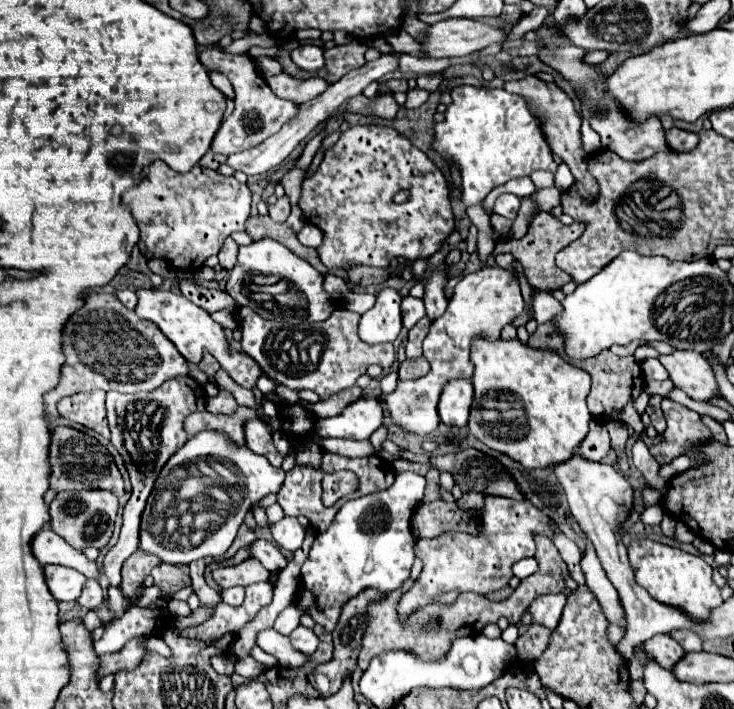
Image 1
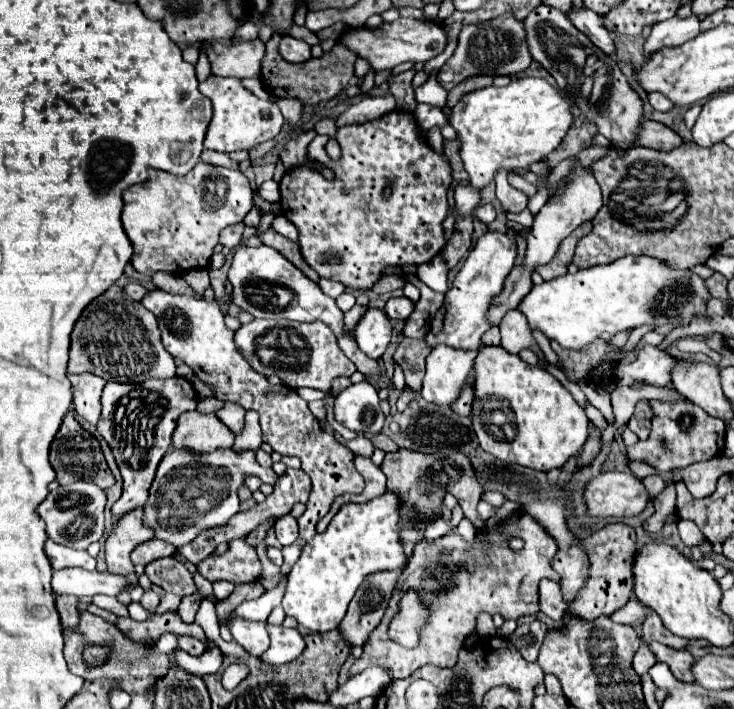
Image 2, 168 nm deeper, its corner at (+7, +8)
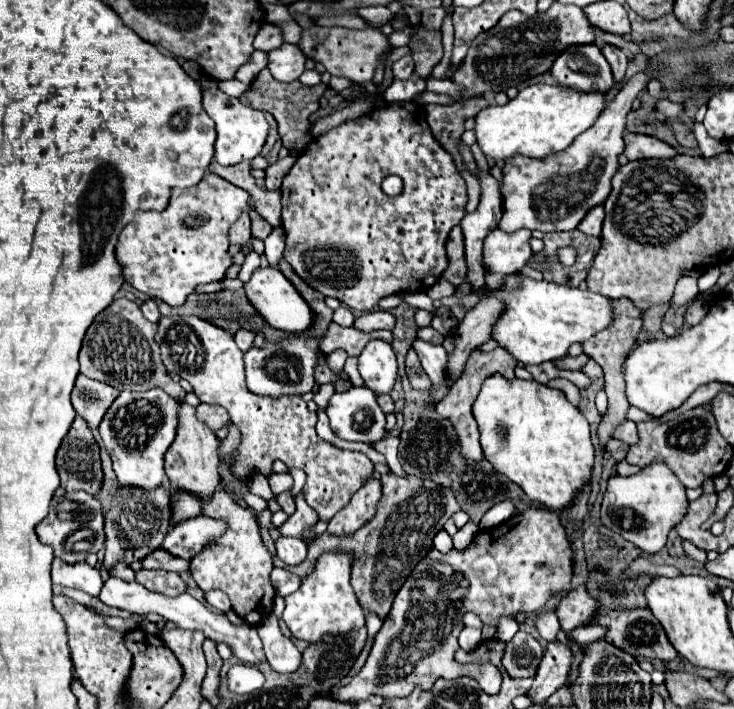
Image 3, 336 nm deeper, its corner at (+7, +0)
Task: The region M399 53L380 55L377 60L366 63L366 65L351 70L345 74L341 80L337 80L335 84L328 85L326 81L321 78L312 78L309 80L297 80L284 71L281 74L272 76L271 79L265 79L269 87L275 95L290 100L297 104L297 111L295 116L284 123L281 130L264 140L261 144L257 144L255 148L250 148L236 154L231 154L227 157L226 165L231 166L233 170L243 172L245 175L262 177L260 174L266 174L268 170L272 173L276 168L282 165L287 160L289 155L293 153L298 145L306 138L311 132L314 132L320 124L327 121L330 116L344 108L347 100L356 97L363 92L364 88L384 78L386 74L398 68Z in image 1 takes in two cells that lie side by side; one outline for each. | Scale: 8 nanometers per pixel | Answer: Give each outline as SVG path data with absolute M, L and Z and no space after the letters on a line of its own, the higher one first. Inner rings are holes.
M399 53L380 55L377 60L366 63L366 65L351 70L348 74L345 74L341 80L337 80L335 84L329 85L329 88L320 94L317 98L313 98L308 102L303 102L297 105L297 111L295 116L287 120L284 123L281 130L264 140L261 144L257 144L255 148L250 148L236 154L231 154L227 157L226 165L231 166L233 170L243 172L245 175L262 177L260 174L266 174L268 170L272 173L276 168L282 165L287 160L289 155L293 153L298 145L306 138L311 132L314 132L320 124L327 121L330 116L344 108L344 104L347 100L351 100L352 97L356 97L363 92L364 88L376 82L381 78L384 78L386 74L398 68Z
M284 71L281 74L272 76L271 79L265 79L275 95L290 100L300 105L317 98L323 94L329 85L321 78L312 78L309 80L297 80Z

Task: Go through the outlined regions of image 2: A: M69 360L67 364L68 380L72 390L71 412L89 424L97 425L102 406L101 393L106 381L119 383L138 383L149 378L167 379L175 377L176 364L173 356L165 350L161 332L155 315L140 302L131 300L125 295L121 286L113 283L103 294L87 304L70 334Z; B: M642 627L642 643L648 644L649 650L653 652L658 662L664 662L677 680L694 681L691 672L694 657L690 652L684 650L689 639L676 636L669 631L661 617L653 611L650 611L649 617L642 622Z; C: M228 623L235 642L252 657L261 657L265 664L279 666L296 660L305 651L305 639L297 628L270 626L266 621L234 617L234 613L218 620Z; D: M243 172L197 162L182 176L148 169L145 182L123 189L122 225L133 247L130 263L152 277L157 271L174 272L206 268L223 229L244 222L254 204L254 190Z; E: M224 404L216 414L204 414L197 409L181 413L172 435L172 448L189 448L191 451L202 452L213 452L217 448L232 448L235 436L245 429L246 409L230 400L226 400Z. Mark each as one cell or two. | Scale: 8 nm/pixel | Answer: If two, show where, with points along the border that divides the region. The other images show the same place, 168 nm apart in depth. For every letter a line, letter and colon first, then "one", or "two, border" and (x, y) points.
A: two, border (68, 375), (87, 372), (106, 380)
B: two, border (648, 644), (651, 641), (658, 641), (676, 649), (683, 649)
C: two, border (267, 624), (265, 626), (270, 642), (259, 656)
D: one
E: two, border (216, 414), (222, 423), (235, 435)

